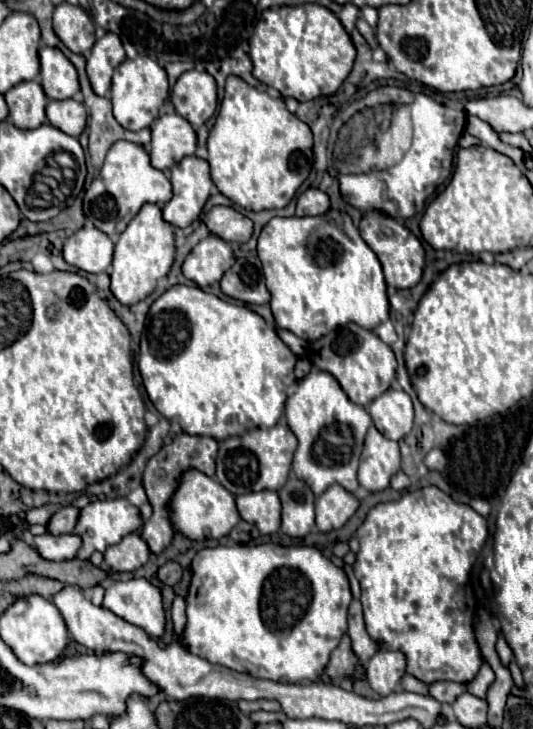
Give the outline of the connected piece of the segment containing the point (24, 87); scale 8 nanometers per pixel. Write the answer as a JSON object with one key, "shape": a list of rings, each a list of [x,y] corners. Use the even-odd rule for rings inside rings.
{"shape":[[[29,80],[13,86],[5,94],[9,106],[9,120],[23,130],[33,130],[45,124],[45,106],[47,96],[39,84],[39,80]]]}

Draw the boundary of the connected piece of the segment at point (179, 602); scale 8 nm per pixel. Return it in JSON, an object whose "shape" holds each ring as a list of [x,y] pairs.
{"shape":[[[177,596],[173,600],[173,608],[171,608],[171,618],[173,618],[173,630],[177,636],[177,642],[181,642],[183,638],[183,626],[187,624],[187,616],[185,616],[185,600],[181,596]]]}

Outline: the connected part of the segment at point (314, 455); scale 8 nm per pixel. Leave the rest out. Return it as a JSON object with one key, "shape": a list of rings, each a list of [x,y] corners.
{"shape":[[[313,368],[299,384],[297,390],[285,402],[287,424],[299,440],[299,448],[293,456],[293,472],[297,478],[303,478],[315,496],[323,494],[331,484],[339,482],[345,490],[355,492],[357,482],[357,462],[365,444],[365,436],[371,422],[371,416],[363,406],[353,404],[337,380],[323,370]]]}

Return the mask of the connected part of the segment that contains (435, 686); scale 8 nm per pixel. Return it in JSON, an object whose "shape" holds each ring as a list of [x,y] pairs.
{"shape":[[[433,682],[431,688],[429,688],[429,694],[437,702],[447,704],[447,706],[451,702],[455,702],[455,698],[461,696],[461,694],[465,694],[465,692],[467,692],[467,686],[461,684],[461,682]]]}

